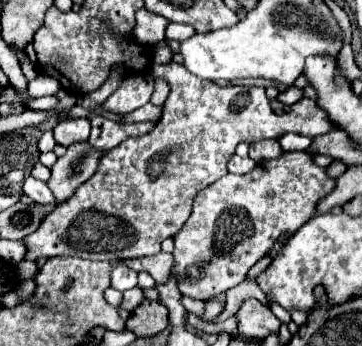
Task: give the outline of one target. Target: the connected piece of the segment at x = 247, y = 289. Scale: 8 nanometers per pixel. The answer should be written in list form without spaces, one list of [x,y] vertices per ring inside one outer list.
[[[243,281],[236,289],[230,291],[230,305],[224,309],[224,313],[218,317],[218,321],[224,321],[224,319],[232,317],[248,297],[254,297],[254,299],[257,299],[261,303],[270,305],[268,299],[266,299],[266,295],[264,295],[260,287],[258,287],[254,281]]]

